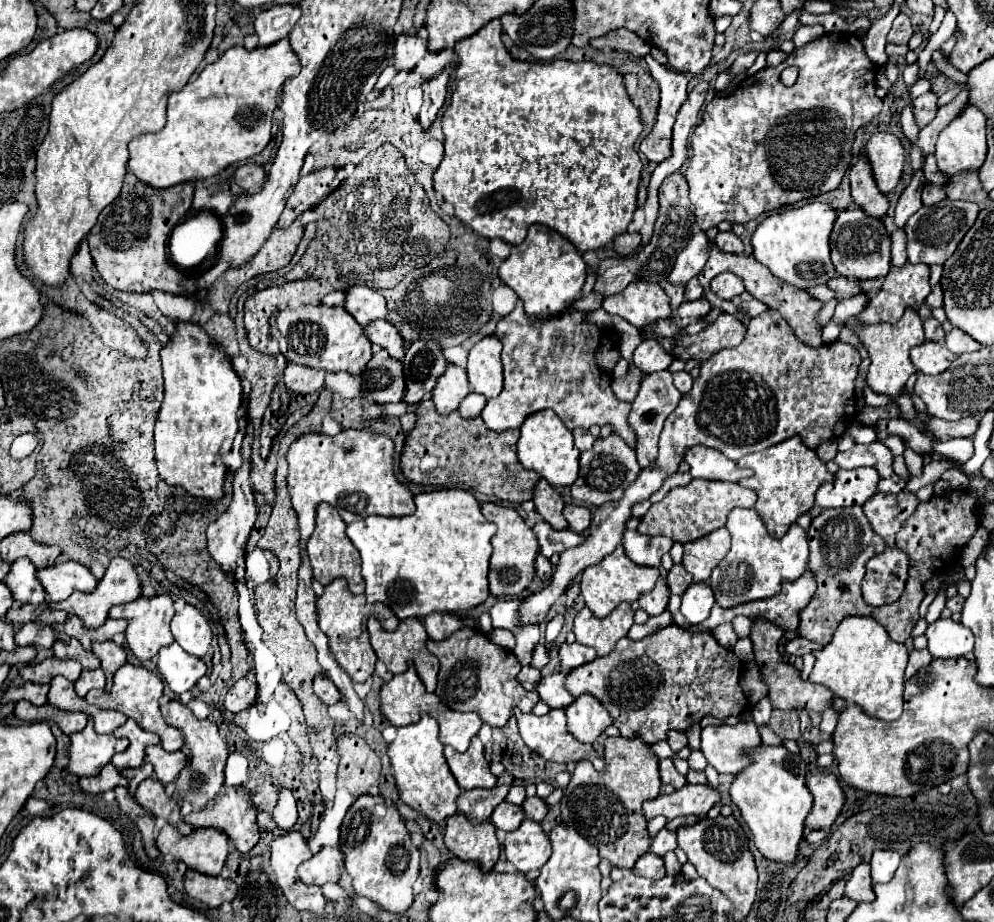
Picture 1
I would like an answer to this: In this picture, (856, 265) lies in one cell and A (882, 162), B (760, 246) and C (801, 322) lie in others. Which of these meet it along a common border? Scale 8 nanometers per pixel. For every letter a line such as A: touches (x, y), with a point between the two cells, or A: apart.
A: apart
B: touches (830, 247)
C: apart

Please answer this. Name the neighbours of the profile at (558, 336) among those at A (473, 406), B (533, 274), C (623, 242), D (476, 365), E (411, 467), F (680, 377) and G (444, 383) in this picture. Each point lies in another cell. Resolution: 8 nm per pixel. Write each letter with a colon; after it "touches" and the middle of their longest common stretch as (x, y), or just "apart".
A: touches (482, 407)
B: touches (524, 309)
C: apart
D: touches (502, 366)
E: touches (494, 429)
F: apart
G: apart

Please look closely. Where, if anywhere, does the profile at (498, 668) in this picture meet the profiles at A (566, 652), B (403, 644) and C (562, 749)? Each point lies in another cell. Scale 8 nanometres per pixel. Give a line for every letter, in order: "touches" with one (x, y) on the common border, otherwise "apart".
A: apart
B: touches (438, 663)
C: touches (520, 711)

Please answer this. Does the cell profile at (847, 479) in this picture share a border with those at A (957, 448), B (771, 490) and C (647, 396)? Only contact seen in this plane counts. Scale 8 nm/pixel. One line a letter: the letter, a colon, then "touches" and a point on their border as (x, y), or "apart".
A: apart
B: touches (818, 487)
C: apart

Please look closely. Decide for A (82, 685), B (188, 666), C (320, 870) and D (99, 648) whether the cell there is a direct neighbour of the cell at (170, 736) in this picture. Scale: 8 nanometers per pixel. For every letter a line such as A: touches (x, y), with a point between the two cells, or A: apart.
A: touches (92, 689)
B: touches (161, 679)
C: apart
D: touches (112, 678)

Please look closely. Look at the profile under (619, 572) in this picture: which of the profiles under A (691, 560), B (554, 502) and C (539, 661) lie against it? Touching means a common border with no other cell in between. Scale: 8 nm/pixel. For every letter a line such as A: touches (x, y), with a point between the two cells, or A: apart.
A: apart
B: apart
C: apart

